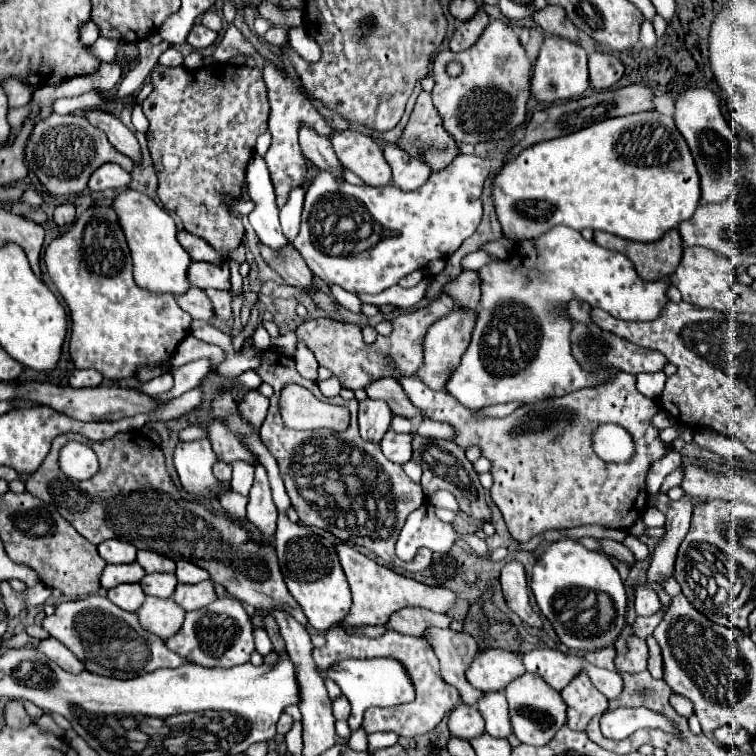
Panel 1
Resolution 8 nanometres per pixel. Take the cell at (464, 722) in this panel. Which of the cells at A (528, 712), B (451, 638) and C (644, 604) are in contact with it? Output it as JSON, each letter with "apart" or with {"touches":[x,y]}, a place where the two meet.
{"A":"apart","B":{"touches":[468,704]},"C":"apart"}

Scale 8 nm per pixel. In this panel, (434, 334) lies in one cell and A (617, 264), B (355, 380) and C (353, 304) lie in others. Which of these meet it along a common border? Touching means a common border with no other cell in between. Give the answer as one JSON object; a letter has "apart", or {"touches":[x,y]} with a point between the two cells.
{"A":{"touches":[465,350]},"B":{"touches":[425,337]},"C":"apart"}

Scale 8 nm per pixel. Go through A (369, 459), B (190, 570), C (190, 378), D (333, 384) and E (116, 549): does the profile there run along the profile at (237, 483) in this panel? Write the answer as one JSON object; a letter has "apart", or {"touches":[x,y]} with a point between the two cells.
{"A":"apart","B":"apart","C":"apart","D":"apart","E":"apart"}

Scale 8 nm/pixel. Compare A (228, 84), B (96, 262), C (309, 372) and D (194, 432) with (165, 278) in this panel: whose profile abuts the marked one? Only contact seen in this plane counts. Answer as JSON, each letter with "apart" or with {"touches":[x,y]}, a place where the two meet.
{"A":{"touches":[164,208]},"B":{"touches":[132,260]},"C":"apart","D":"apart"}

